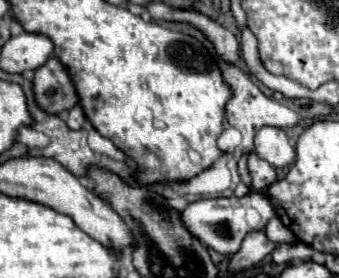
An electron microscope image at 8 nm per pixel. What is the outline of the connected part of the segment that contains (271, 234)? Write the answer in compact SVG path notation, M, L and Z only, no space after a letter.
M272 217L268 221L268 225L264 227L264 233L274 243L294 243L296 241L296 237L292 235L292 231L288 231L288 227L284 227L284 223L280 223L278 217Z

